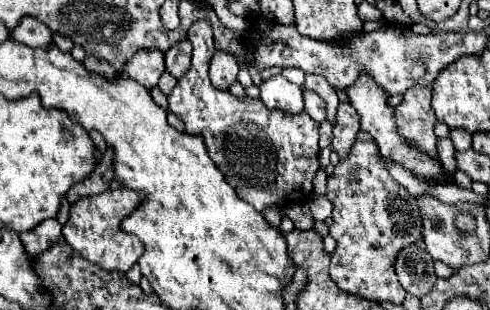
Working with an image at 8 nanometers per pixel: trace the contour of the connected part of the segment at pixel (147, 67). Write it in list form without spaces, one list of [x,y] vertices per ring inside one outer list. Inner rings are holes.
[[[139,50],[125,66],[125,74],[139,82],[145,88],[153,88],[157,84],[157,80],[161,78],[161,74],[165,72],[165,62],[163,62],[163,54],[161,52],[147,52],[147,50]]]

